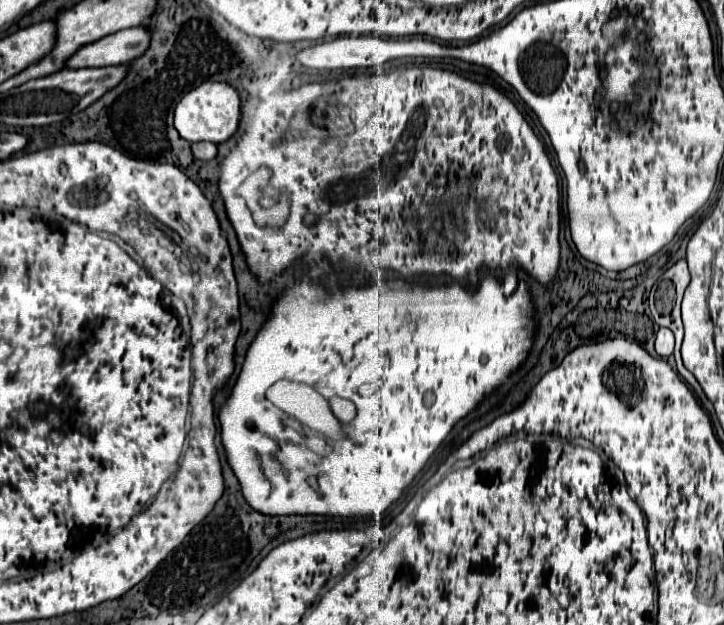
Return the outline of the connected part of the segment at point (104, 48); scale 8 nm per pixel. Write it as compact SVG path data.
M142 27L124 29L114 35L106 35L104 39L80 47L72 59L66 59L68 69L84 69L84 67L106 67L106 65L124 65L134 57L142 55L148 47L150 33Z

